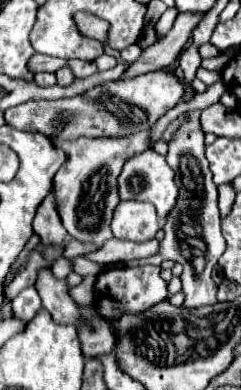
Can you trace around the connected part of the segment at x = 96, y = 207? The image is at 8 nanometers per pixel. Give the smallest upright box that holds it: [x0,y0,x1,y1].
[51,132,151,246]

